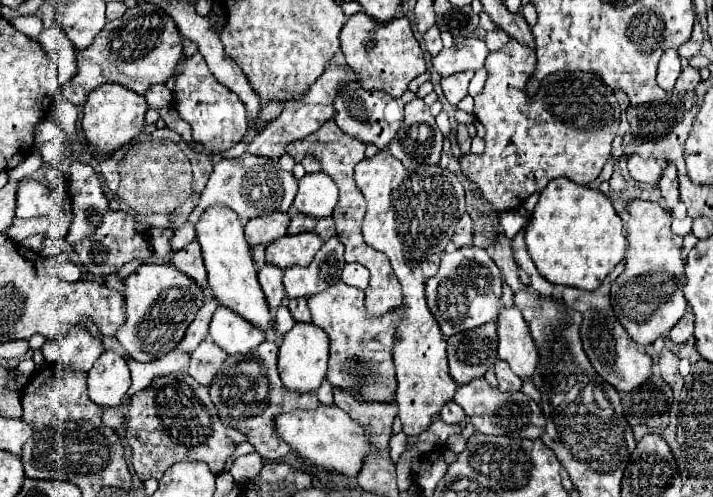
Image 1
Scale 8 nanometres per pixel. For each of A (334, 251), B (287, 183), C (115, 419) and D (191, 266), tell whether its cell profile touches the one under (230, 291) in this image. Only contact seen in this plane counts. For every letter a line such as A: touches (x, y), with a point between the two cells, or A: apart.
A: apart
B: touches (226, 207)
C: apart
D: touches (203, 261)

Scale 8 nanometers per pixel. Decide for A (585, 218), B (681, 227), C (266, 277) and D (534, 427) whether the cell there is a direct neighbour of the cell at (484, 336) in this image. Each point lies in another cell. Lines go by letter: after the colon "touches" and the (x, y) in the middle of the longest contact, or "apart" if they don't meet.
A: apart
B: apart
C: apart
D: touches (470, 381)

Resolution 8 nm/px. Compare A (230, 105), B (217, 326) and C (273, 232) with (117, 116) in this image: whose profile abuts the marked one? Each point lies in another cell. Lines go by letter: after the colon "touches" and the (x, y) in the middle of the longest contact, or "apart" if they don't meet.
A: apart
B: apart
C: apart

